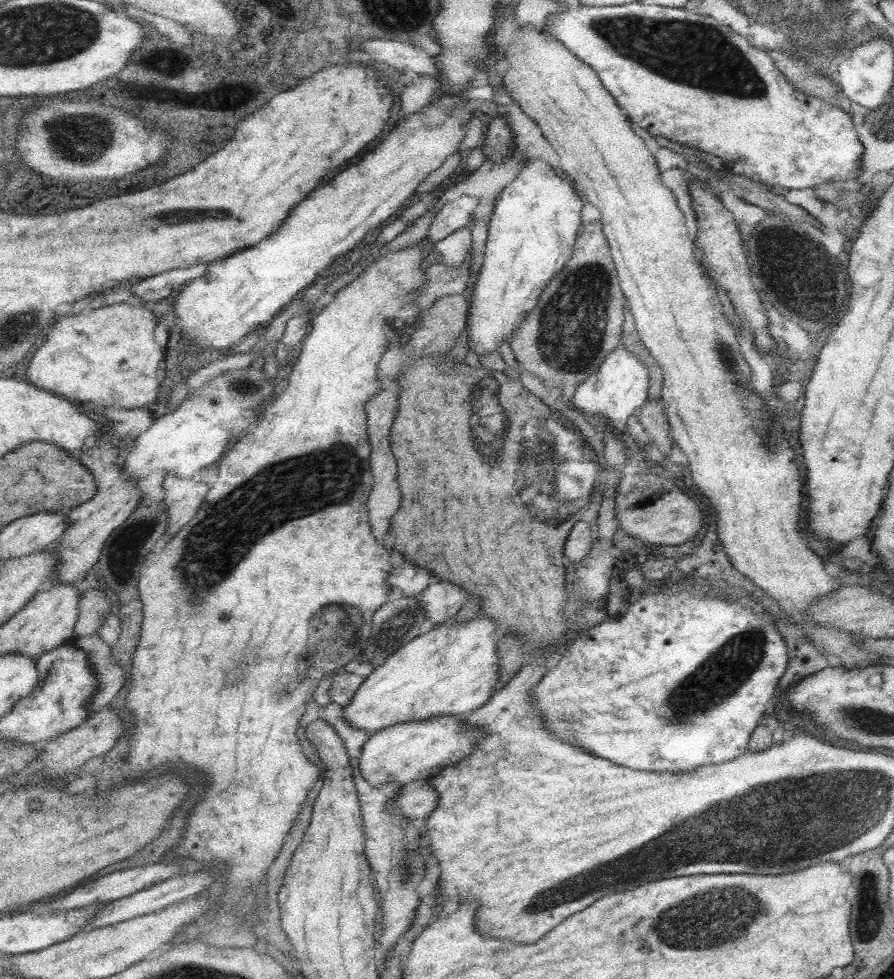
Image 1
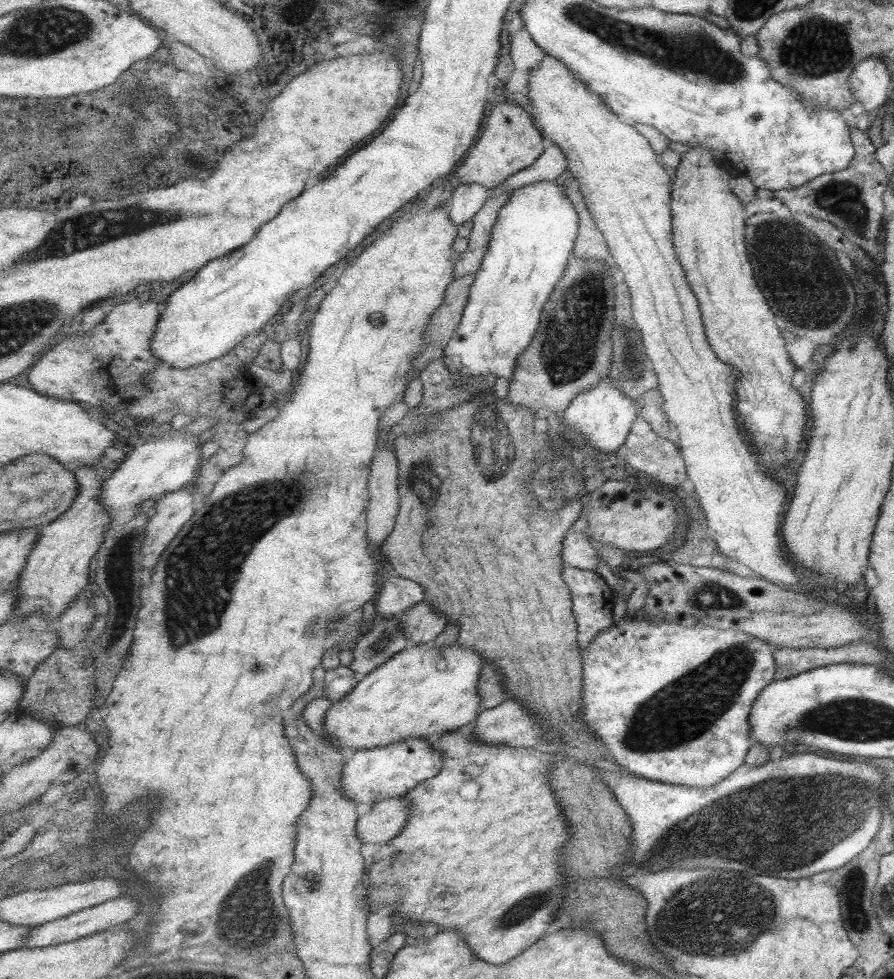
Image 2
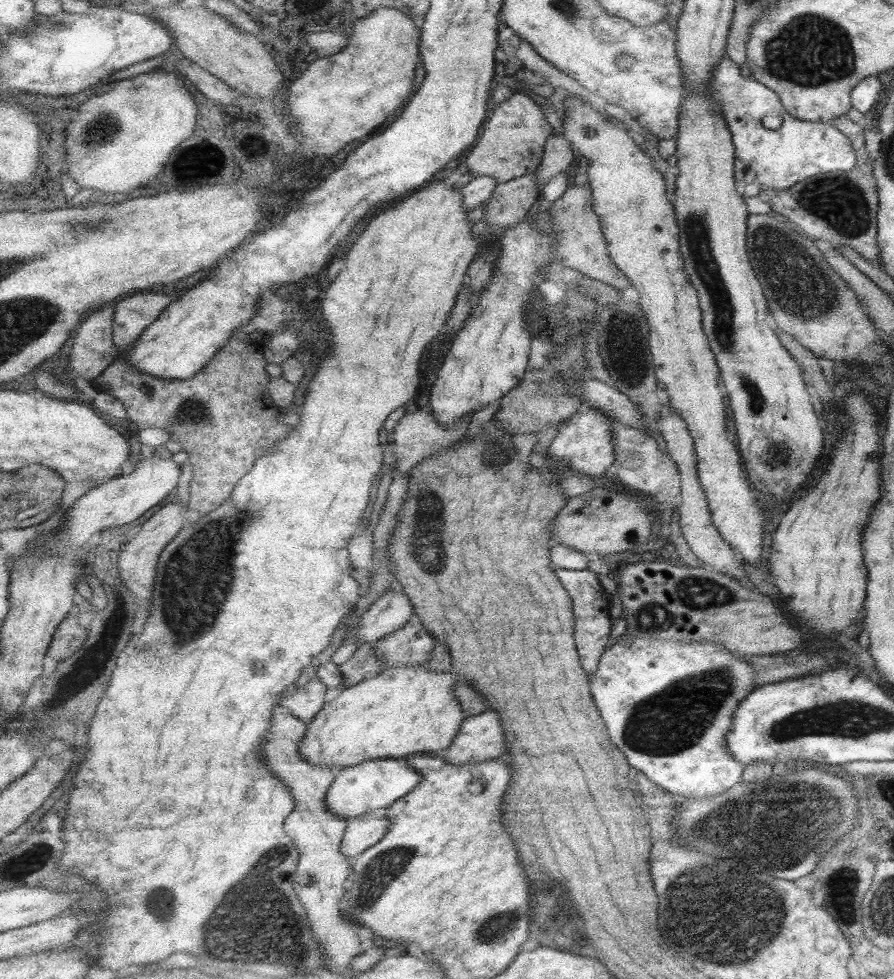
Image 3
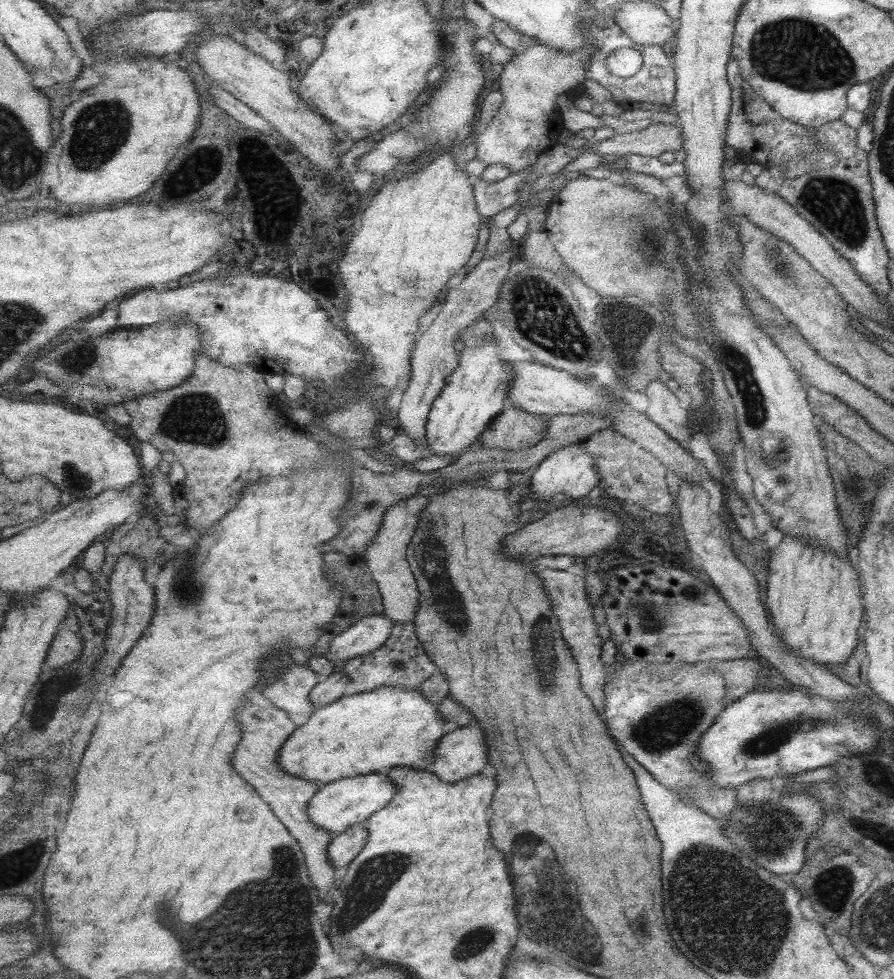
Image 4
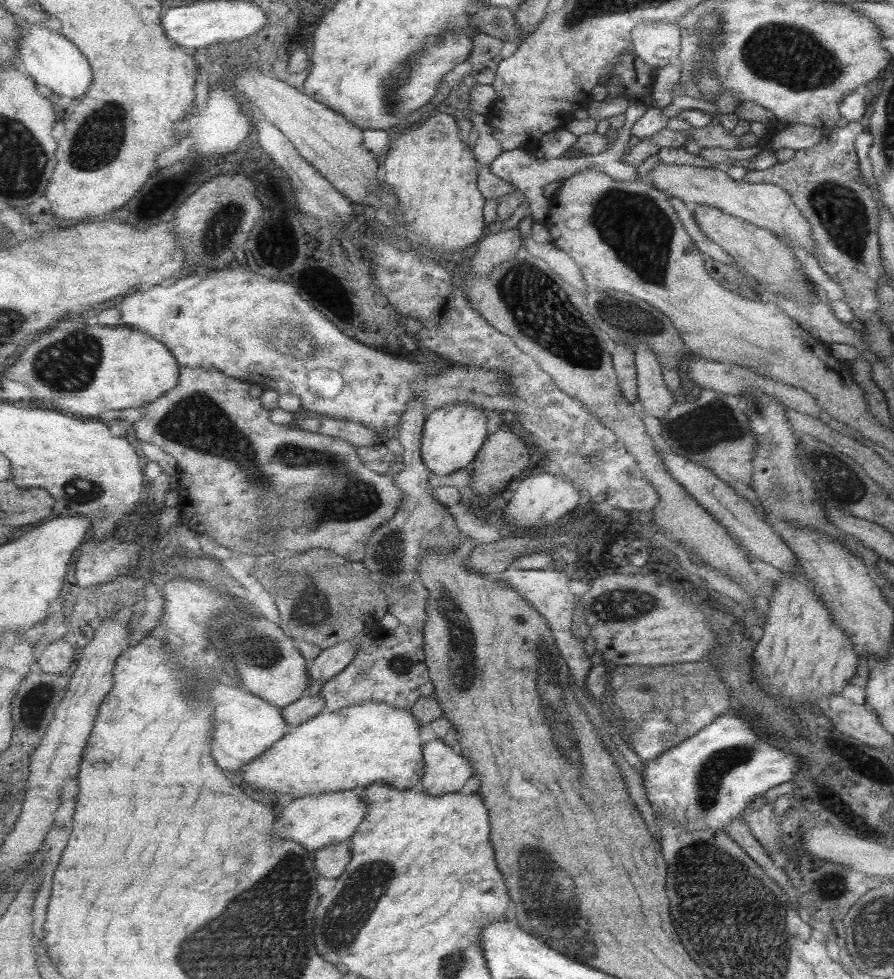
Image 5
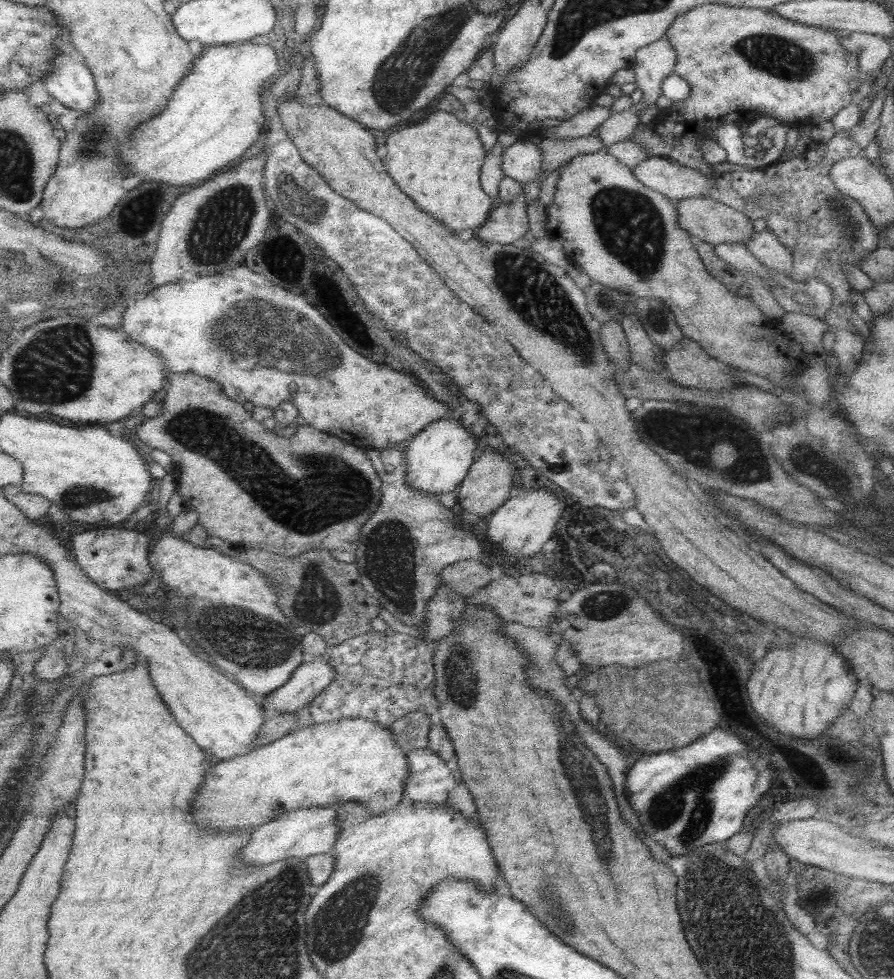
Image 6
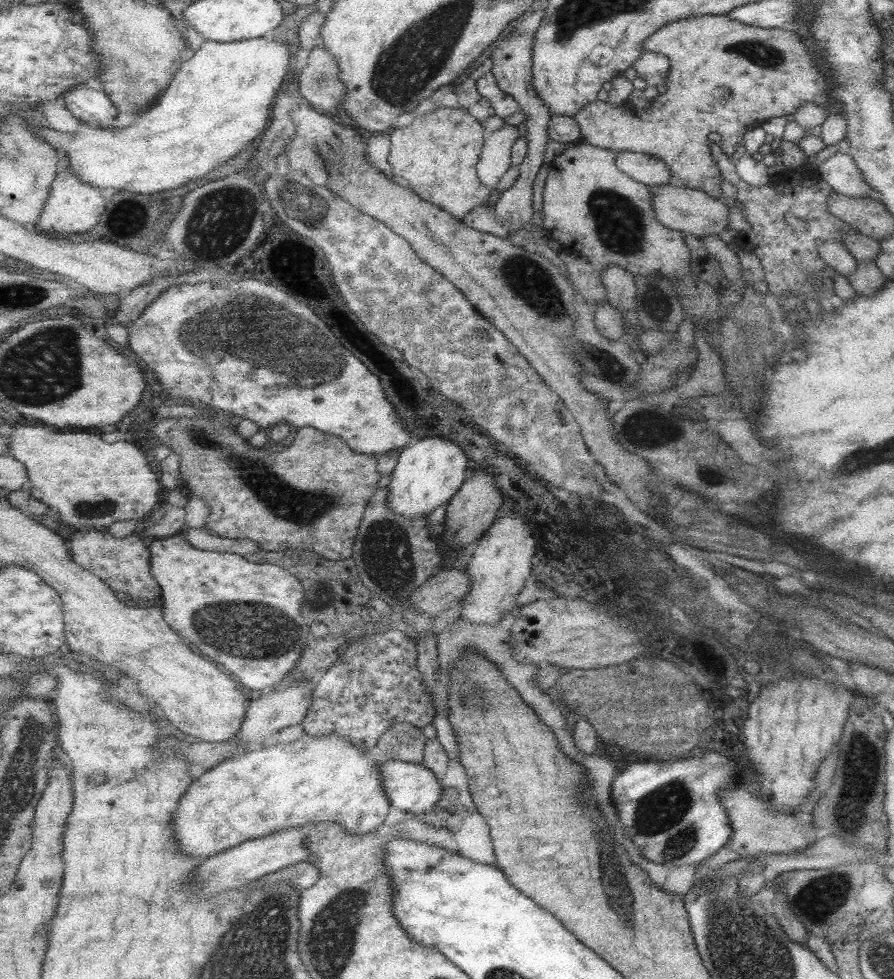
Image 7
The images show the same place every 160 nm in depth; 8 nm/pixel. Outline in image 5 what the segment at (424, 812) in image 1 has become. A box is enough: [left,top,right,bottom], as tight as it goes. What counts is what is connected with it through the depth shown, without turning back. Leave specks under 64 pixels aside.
[314,840,353,879]

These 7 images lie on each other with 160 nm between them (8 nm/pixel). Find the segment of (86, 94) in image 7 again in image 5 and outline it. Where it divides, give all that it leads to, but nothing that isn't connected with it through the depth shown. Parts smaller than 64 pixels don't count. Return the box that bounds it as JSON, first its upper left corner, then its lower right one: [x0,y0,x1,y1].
[18,20,94,99]

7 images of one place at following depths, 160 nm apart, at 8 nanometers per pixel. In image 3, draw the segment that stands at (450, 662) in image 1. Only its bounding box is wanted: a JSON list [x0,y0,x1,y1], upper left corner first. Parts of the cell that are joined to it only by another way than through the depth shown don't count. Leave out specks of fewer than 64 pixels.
[301,664,467,770]

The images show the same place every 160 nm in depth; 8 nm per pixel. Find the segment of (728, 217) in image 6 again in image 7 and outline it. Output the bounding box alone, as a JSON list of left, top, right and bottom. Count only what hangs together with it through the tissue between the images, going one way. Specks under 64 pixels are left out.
[651,183,727,238]

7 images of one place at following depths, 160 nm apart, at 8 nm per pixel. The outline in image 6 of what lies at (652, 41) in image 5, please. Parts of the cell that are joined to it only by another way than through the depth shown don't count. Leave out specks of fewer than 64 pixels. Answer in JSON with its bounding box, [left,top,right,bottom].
[633,36,678,114]

